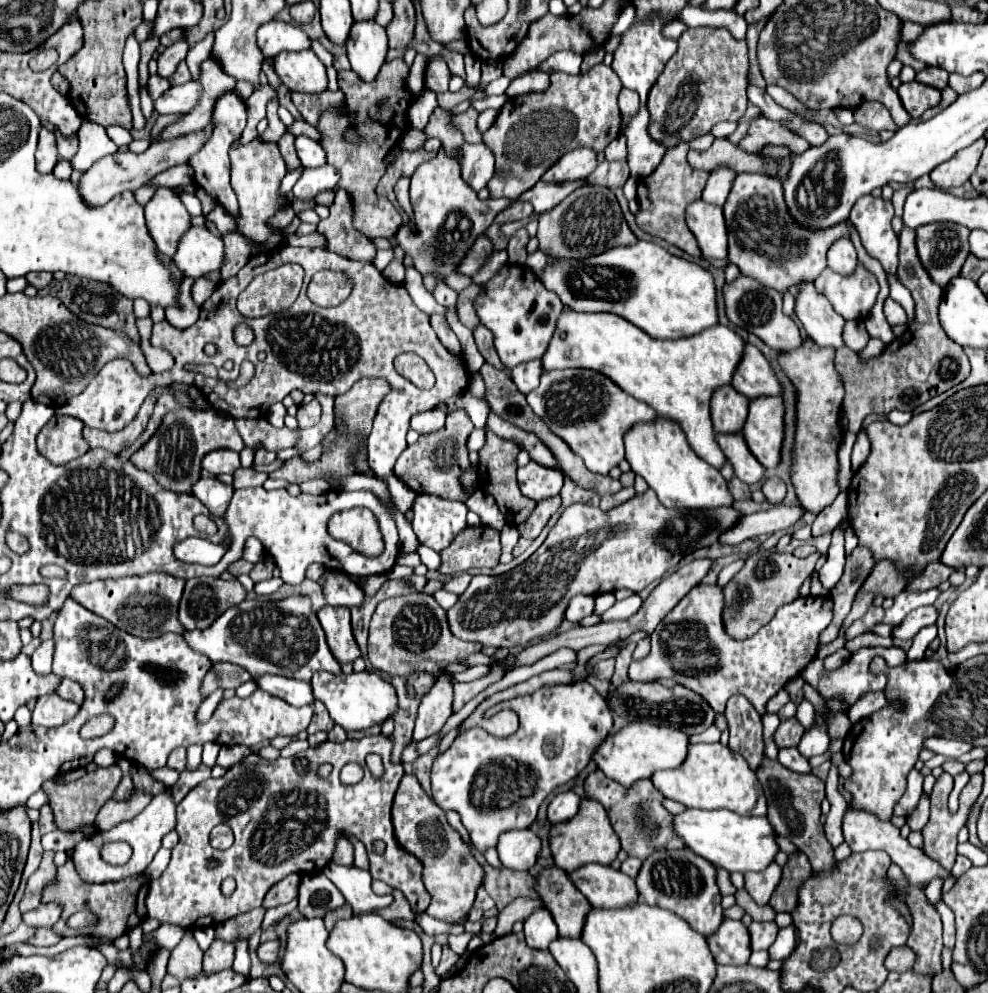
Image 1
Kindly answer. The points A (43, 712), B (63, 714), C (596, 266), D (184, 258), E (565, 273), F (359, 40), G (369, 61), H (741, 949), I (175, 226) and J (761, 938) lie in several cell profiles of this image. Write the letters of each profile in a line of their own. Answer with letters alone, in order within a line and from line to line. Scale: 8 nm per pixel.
A B
C E
D
F G
H
I
J

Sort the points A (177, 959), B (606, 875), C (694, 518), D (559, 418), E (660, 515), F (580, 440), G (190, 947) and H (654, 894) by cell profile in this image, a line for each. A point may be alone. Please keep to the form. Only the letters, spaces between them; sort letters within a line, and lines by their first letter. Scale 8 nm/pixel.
A G
B
C E
D F
H

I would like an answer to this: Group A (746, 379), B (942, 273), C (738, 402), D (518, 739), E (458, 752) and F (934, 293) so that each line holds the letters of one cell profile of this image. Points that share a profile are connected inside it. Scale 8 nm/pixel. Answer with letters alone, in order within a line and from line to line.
A
B
C
D E
F

